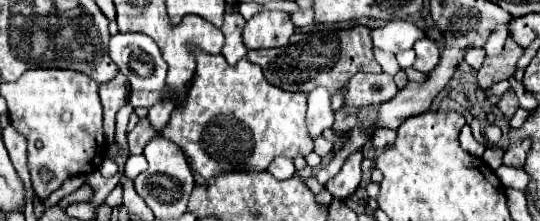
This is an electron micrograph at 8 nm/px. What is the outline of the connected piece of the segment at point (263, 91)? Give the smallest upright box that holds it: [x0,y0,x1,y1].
[162,49,314,179]

